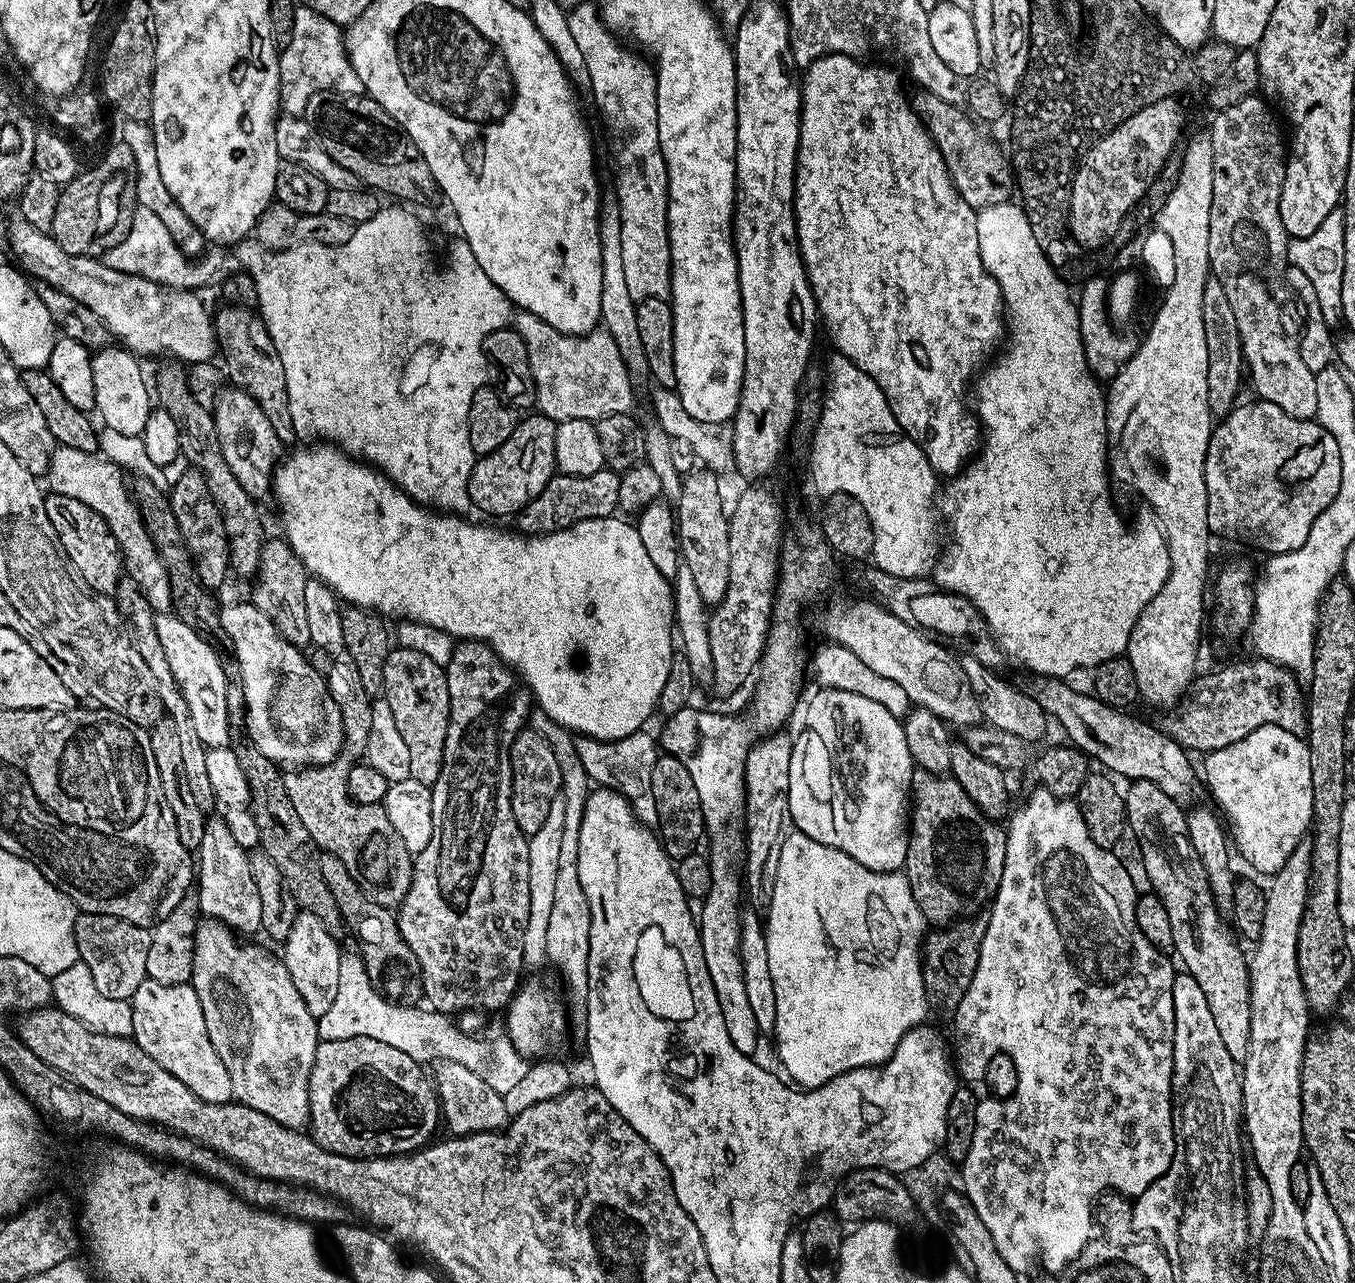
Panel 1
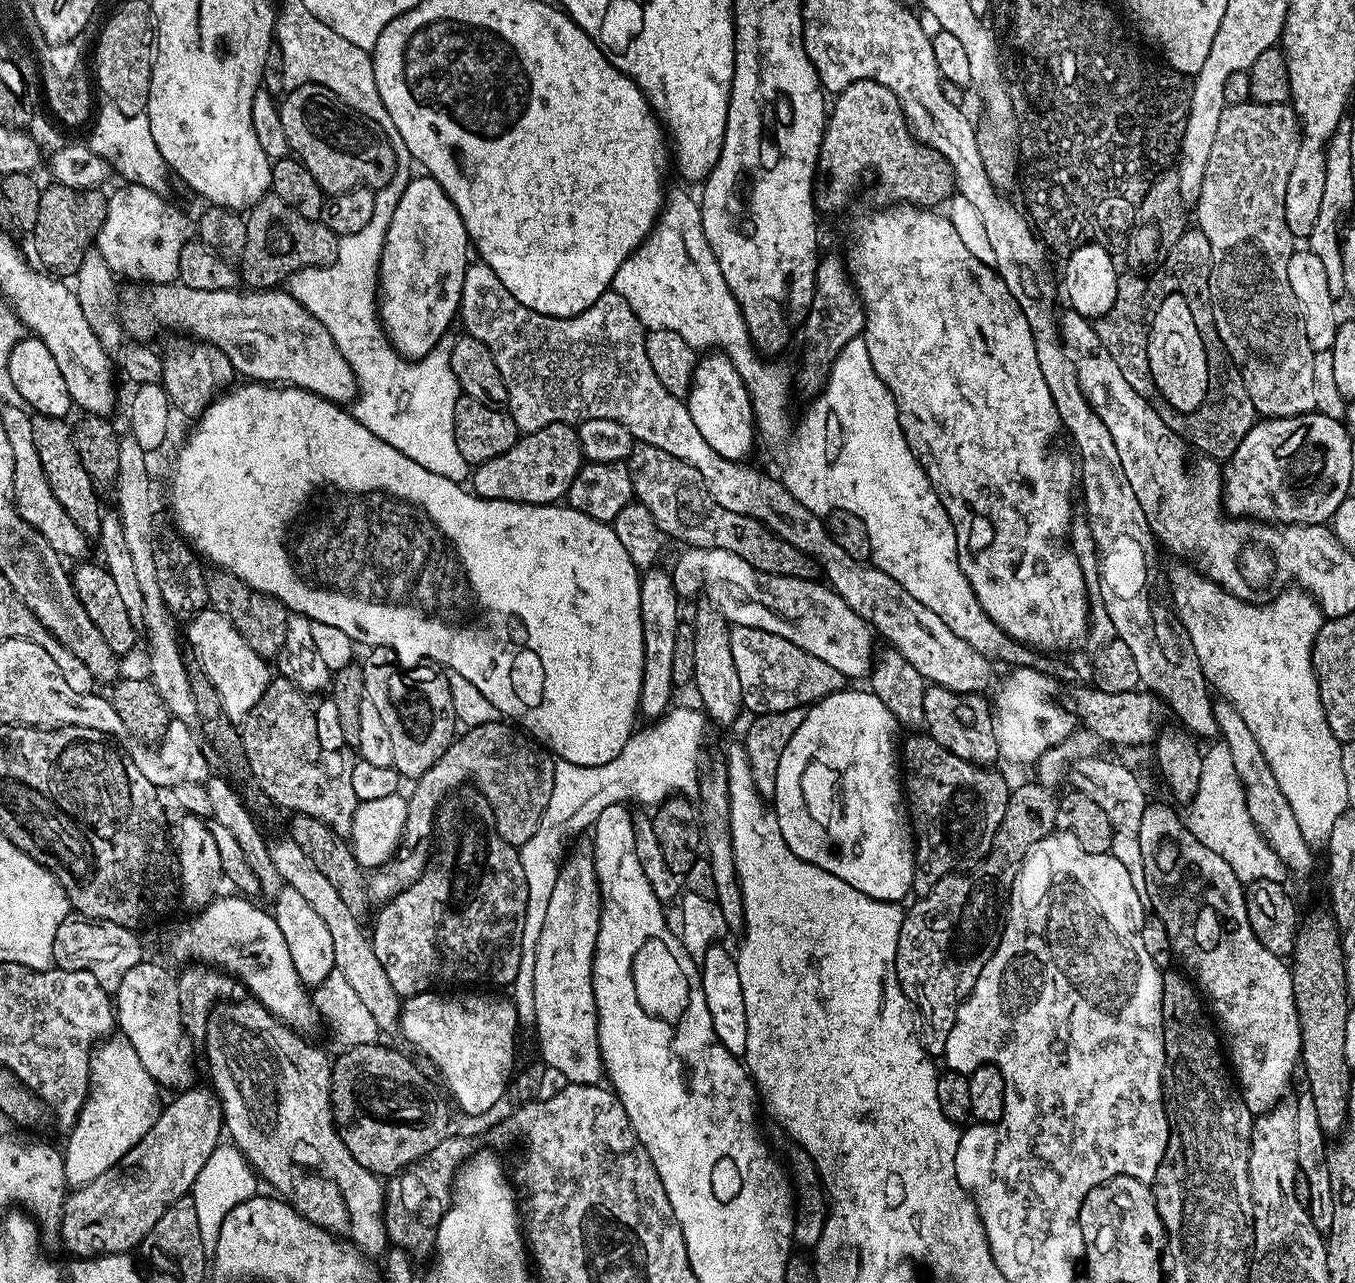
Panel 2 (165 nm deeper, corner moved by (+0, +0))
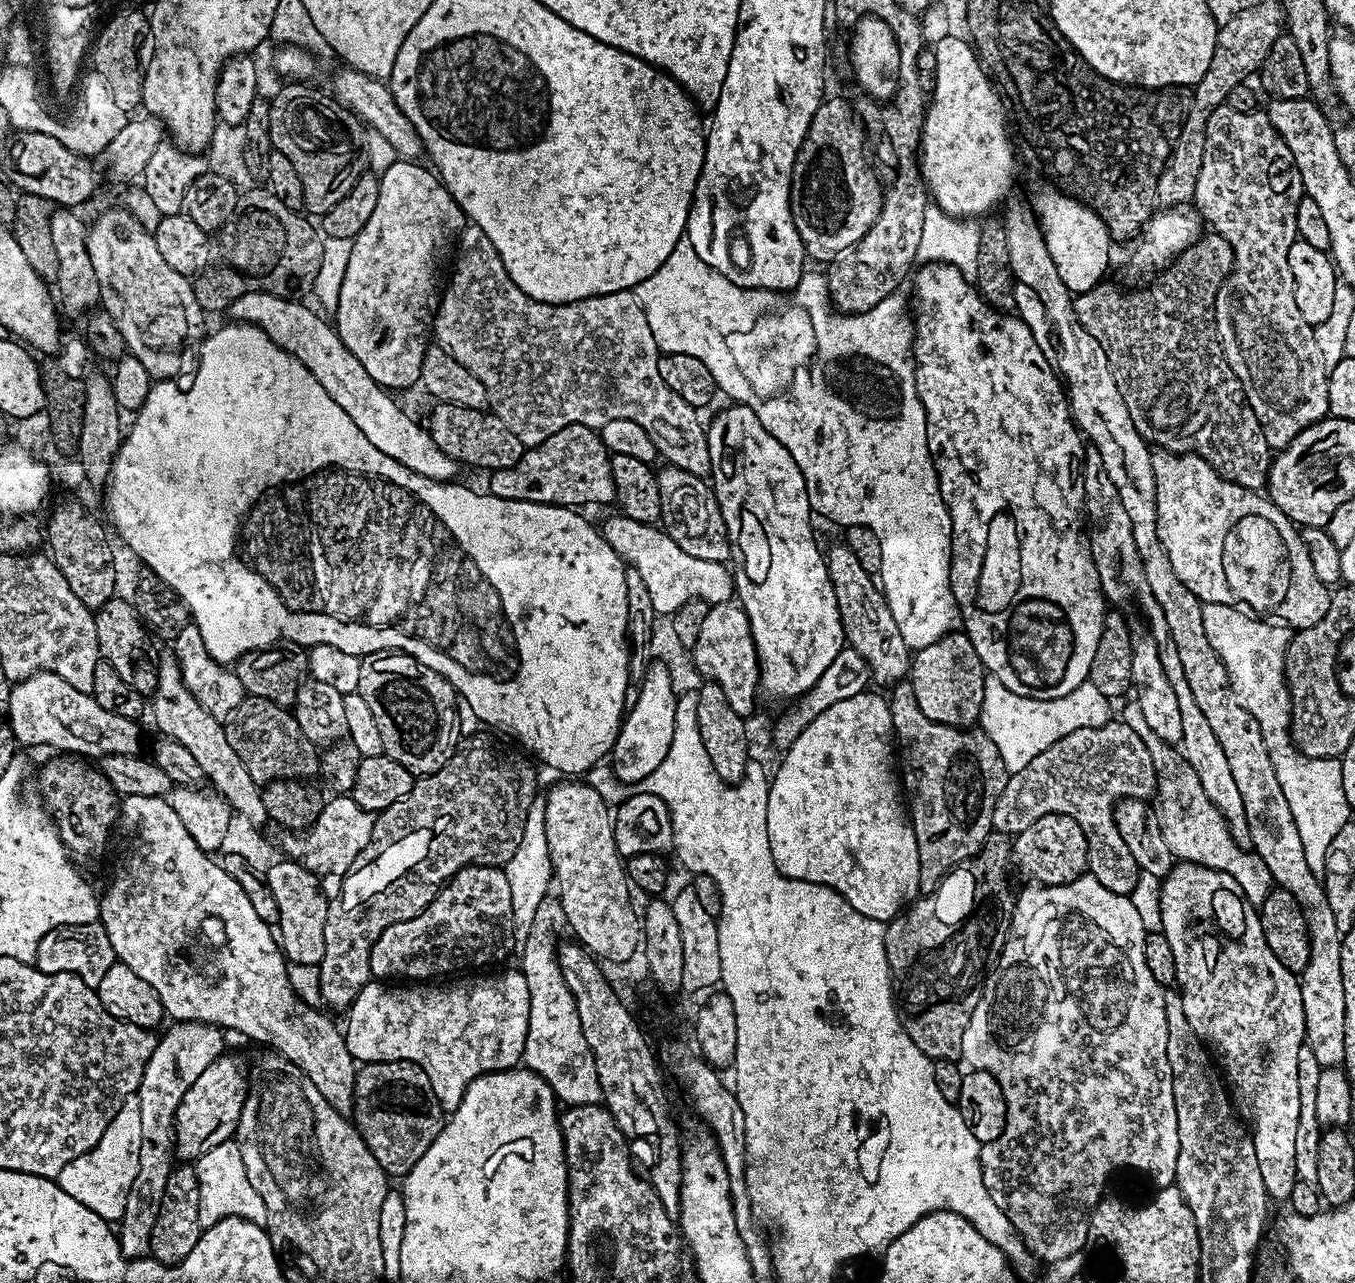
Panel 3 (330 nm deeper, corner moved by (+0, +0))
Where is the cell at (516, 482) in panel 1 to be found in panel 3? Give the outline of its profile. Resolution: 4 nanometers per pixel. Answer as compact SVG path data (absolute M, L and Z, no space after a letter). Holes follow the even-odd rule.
M581 424L566 426L558 434L550 434L546 442L531 445L518 462L509 468L497 468L491 473L487 491L503 500L525 500L535 504L563 504L581 506L580 504L612 504L616 499L612 457L607 446L602 442L599 431Z

